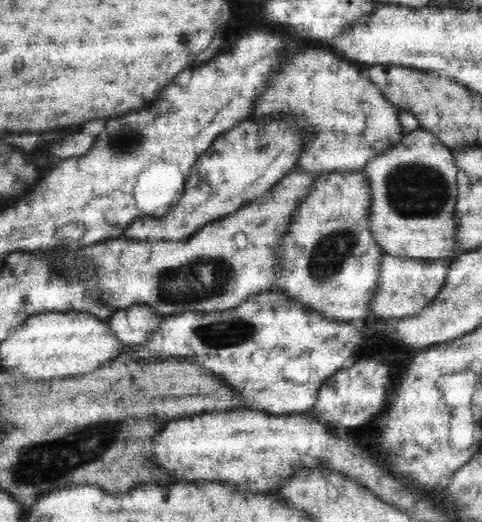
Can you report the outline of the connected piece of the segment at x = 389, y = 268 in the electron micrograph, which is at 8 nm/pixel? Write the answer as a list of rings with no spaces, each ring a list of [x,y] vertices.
[[[385,254],[382,256],[382,262],[380,262],[380,276],[378,276],[374,298],[370,302],[370,309],[381,320],[408,318],[412,314],[418,314],[420,310],[428,308],[434,302],[434,298],[440,294],[440,290],[444,288],[448,270],[448,261],[442,258],[432,260]]]

